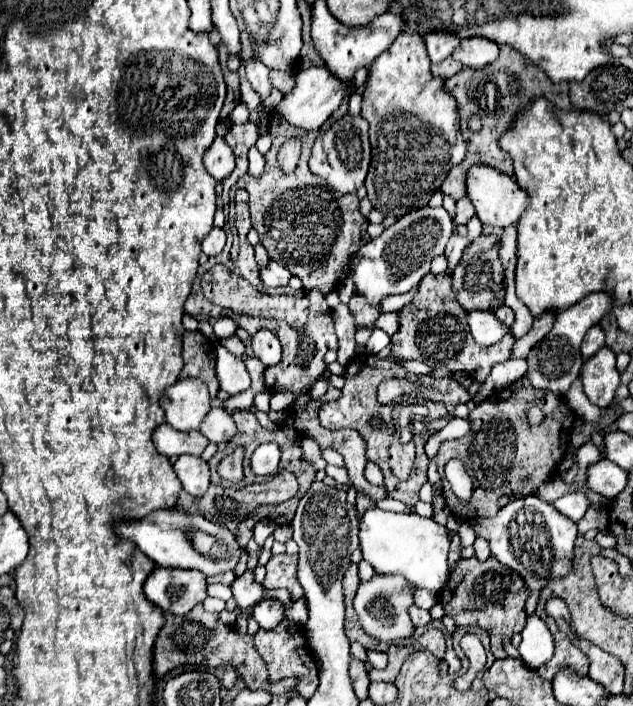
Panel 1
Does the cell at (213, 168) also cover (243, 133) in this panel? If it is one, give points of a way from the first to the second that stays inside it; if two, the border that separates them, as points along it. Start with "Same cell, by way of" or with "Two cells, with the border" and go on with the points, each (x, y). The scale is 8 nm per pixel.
Two cells, with the border (224, 138), (226, 144), (228, 144), (229, 147), (232, 147), (235, 156), (234, 170)

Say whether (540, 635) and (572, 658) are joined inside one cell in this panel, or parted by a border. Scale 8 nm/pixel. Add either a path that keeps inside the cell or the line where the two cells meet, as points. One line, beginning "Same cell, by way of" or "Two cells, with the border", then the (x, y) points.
Two cells, with the border (535, 613), (539, 614), (540, 618), (548, 625), (554, 637), (554, 644)

